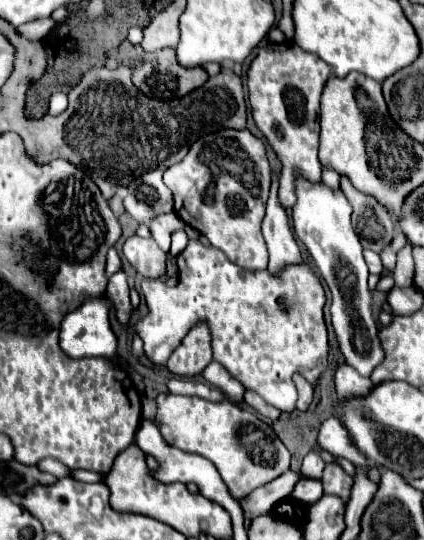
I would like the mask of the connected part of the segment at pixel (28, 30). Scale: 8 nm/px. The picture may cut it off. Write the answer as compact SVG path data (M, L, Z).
M49 16L49 18L37 18L27 24L21 24L17 30L21 30L21 36L33 36L35 40L35 38L43 38L53 26L55 26L55 20Z

